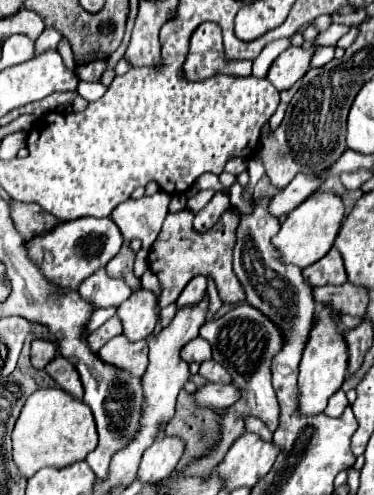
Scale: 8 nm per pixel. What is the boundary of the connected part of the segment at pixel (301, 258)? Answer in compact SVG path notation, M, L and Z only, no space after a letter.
M314 192L312 198L304 200L298 208L294 208L288 218L282 222L278 234L272 238L274 250L280 256L282 264L294 264L298 268L306 268L318 262L332 248L332 242L340 230L344 218L344 204L332 192Z

